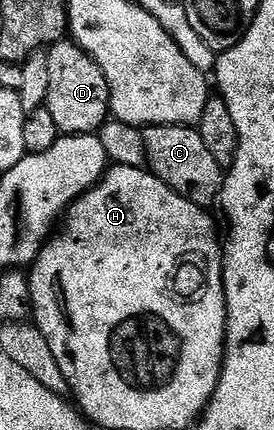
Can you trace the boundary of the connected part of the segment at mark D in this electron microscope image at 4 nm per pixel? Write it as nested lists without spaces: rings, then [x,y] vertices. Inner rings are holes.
[[[65,38],[47,49],[48,65],[50,66],[50,94],[48,95],[47,108],[54,122],[58,122],[58,130],[70,136],[86,136],[99,133],[100,128],[109,119],[112,103],[106,74],[98,66],[98,62],[86,50],[76,45],[75,40]]]

